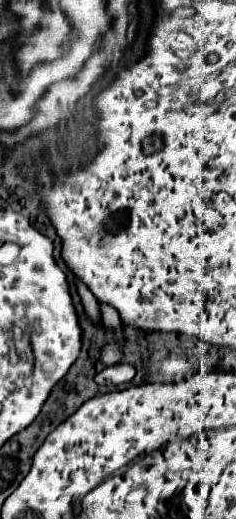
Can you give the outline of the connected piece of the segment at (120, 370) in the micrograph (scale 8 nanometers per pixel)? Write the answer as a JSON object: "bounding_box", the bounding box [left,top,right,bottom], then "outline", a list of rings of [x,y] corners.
{"bounding_box":[95,363,135,385],"outline":[[[127,363],[105,367],[101,373],[97,373],[95,381],[97,385],[123,385],[129,383],[135,377],[135,367]]]}

